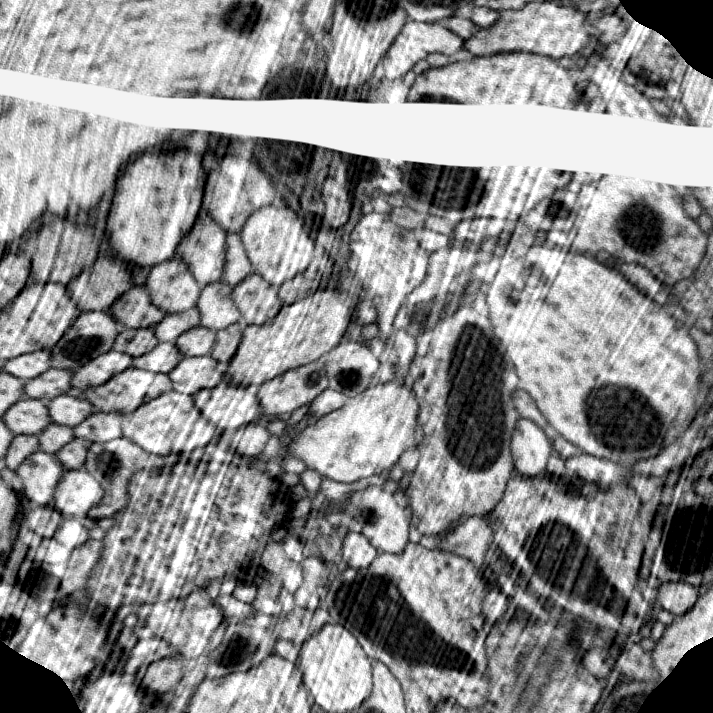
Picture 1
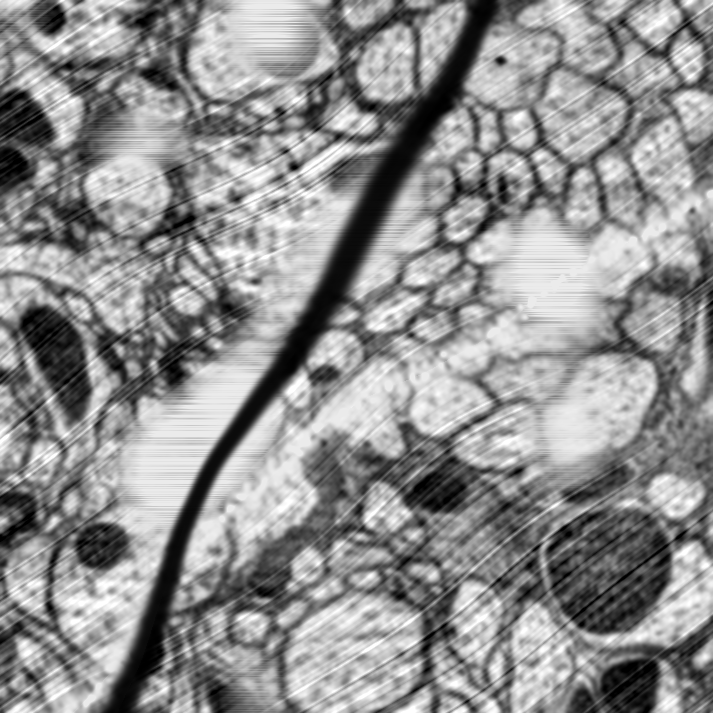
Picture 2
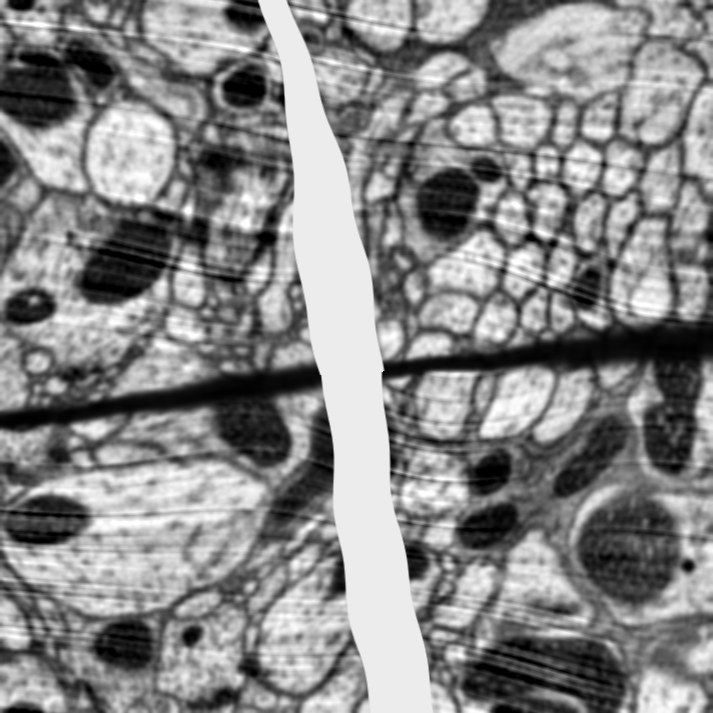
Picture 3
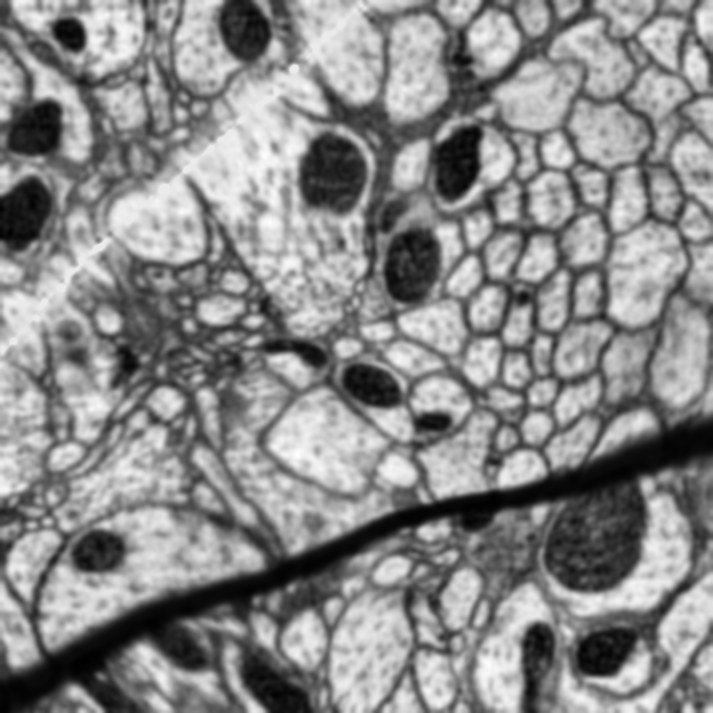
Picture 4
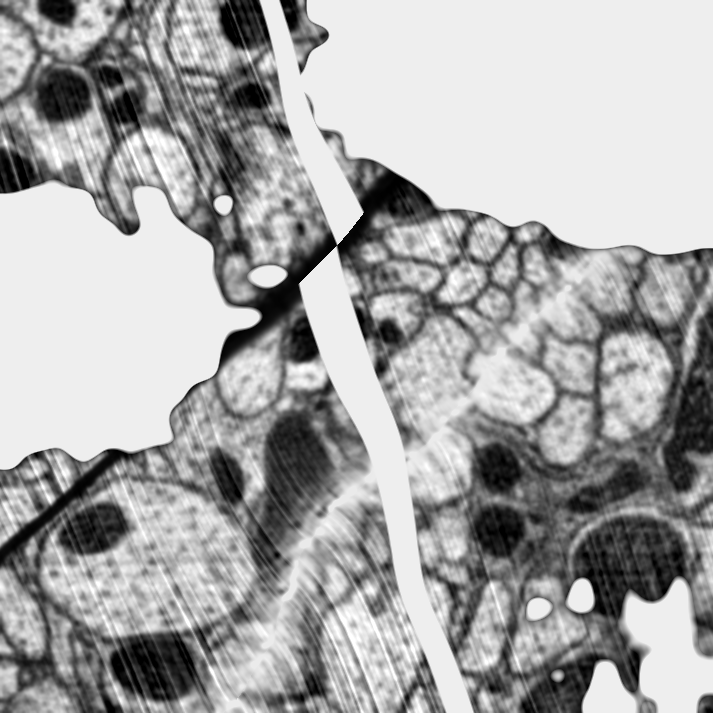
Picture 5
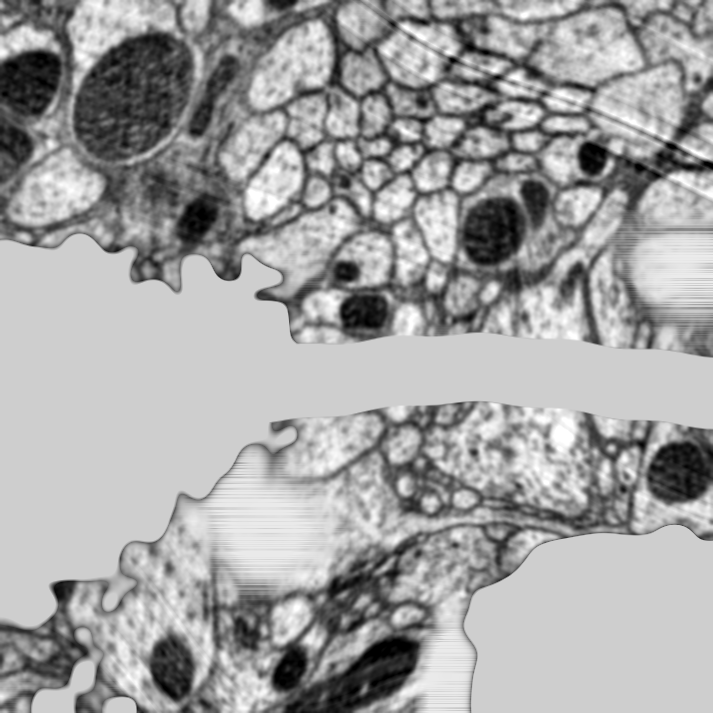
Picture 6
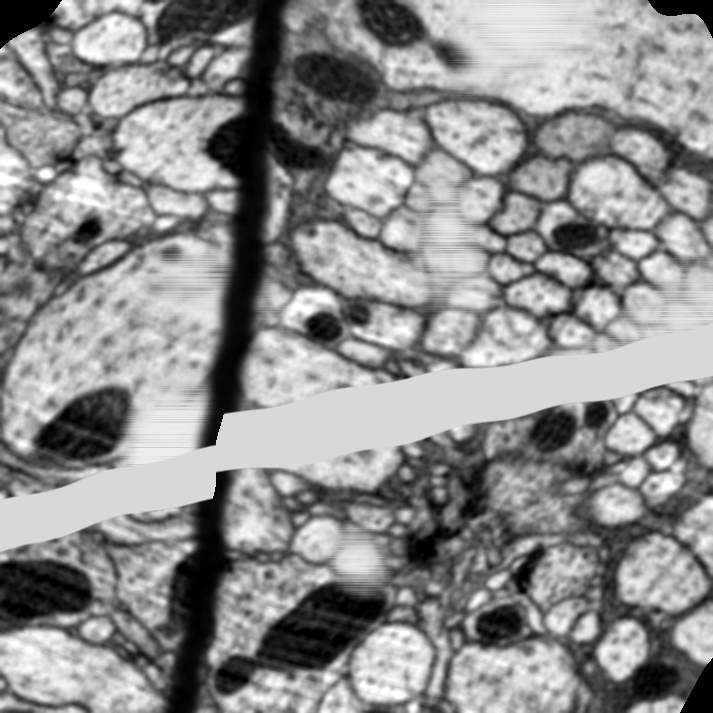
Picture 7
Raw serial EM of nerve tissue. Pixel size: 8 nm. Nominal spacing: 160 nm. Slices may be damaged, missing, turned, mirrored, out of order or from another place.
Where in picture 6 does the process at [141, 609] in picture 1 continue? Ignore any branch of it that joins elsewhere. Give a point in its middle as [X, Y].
[612, 306]

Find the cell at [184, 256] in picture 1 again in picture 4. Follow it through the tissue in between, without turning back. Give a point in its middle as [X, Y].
[573, 449]

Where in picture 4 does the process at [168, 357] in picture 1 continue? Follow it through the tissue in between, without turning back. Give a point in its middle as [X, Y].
[521, 327]

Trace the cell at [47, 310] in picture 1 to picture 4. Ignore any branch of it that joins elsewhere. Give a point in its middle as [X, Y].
[648, 263]

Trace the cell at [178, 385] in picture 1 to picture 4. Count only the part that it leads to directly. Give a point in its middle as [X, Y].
[482, 362]

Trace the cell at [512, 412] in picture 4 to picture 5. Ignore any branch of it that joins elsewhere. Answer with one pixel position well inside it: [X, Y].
[488, 334]

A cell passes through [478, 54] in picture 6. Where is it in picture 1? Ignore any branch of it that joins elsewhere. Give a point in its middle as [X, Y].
[28, 365]

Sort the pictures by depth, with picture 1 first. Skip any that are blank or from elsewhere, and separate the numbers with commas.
1, 7, 3, 5, 6, 2, 4

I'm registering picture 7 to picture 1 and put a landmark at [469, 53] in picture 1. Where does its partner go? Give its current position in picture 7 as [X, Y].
[202, 88]

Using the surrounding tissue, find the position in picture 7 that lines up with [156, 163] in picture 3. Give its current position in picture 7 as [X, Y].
[391, 644]

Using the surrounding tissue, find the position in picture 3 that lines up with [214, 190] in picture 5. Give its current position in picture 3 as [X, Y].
[175, 188]

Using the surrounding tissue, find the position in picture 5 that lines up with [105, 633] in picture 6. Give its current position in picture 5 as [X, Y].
[91, 604]

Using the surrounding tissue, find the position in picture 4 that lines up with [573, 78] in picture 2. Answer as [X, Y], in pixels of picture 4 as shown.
[600, 86]

